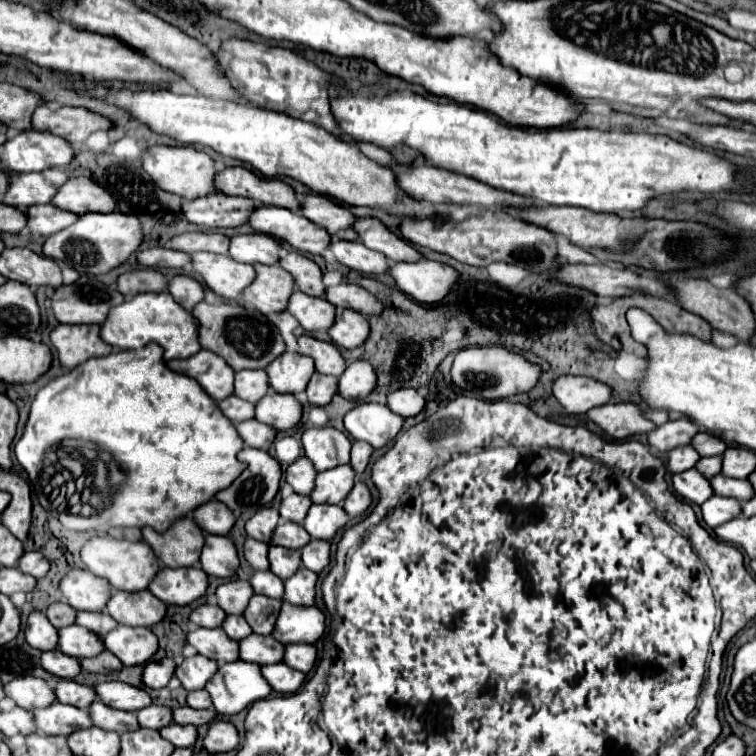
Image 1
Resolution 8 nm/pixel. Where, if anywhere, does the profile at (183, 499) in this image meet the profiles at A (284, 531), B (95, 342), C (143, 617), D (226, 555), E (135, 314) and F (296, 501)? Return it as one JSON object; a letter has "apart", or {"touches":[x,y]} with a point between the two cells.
{"A":"apart","B":{"touches":[89,359]},"C":"apart","D":"apart","E":{"touches":[144,346]},"F":"apart"}

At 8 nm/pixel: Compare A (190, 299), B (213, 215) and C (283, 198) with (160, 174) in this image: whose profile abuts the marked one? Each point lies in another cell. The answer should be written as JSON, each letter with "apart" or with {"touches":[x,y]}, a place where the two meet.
{"A":"apart","B":{"touches":[200,196]},"C":{"touches":[214,180]}}

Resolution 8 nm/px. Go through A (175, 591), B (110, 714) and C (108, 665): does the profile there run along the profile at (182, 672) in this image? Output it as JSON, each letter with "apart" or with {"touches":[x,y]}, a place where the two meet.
{"A":"apart","B":"apart","C":"apart"}

